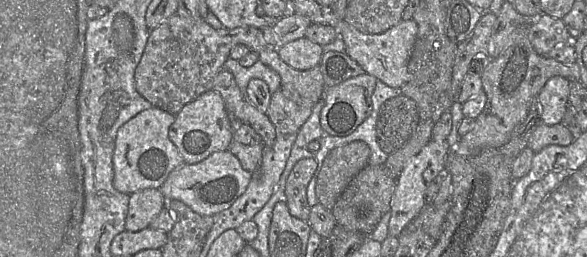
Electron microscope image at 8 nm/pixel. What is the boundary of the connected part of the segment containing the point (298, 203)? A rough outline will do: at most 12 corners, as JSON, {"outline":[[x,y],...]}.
{"outline":[[313,158],[301,159],[285,185],[291,216],[308,221],[307,187],[317,172]]}

